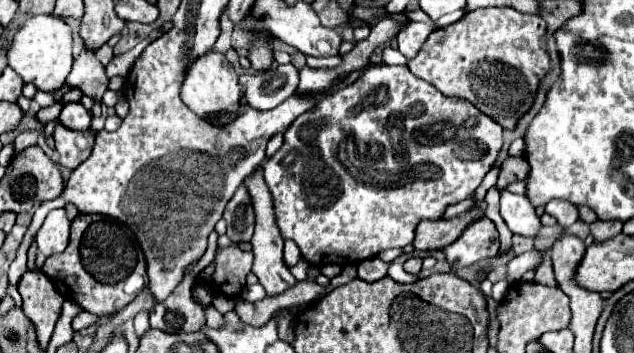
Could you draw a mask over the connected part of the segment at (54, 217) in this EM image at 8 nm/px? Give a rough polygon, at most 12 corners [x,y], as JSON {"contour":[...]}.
{"contour":[[55,209],[35,235],[43,255],[61,253],[69,241],[65,209]]}

